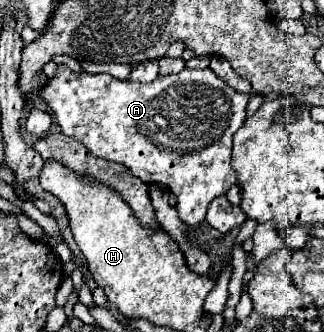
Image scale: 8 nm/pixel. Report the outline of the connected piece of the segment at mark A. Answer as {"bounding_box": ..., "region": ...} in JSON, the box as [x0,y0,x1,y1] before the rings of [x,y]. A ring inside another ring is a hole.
{"bounding_box":[40,67,248,225],"region":[[[60,67],[58,75],[40,81],[42,99],[52,107],[64,135],[84,143],[96,157],[126,165],[144,183],[164,183],[178,197],[178,215],[186,225],[200,225],[206,217],[208,203],[224,195],[234,183],[232,169],[232,135],[242,127],[248,93],[236,93],[206,69],[182,69],[176,75],[158,75],[150,83],[120,81],[112,75],[76,75]]]}

